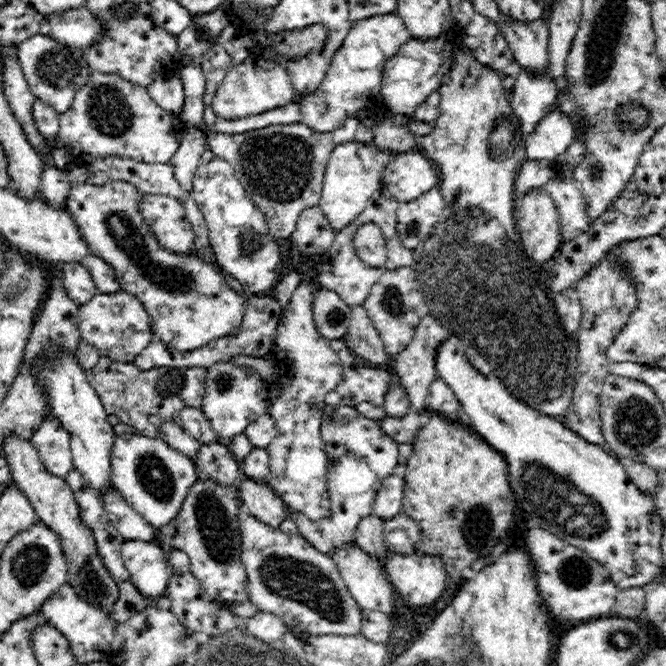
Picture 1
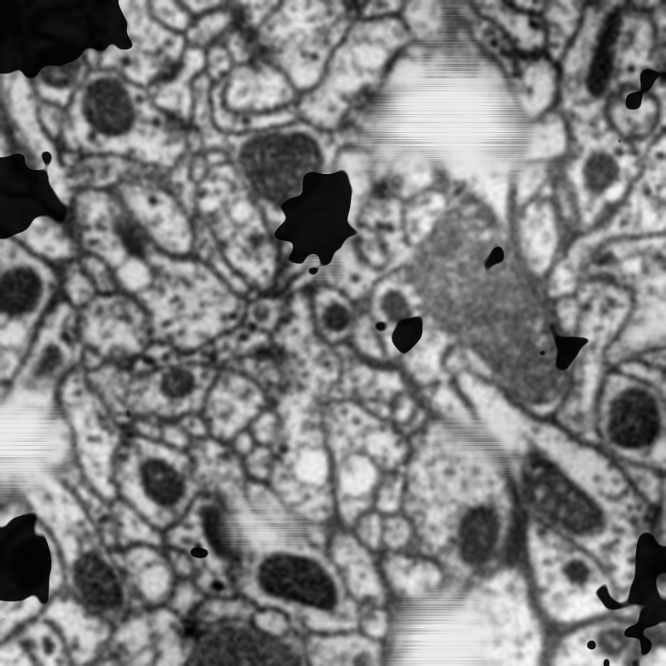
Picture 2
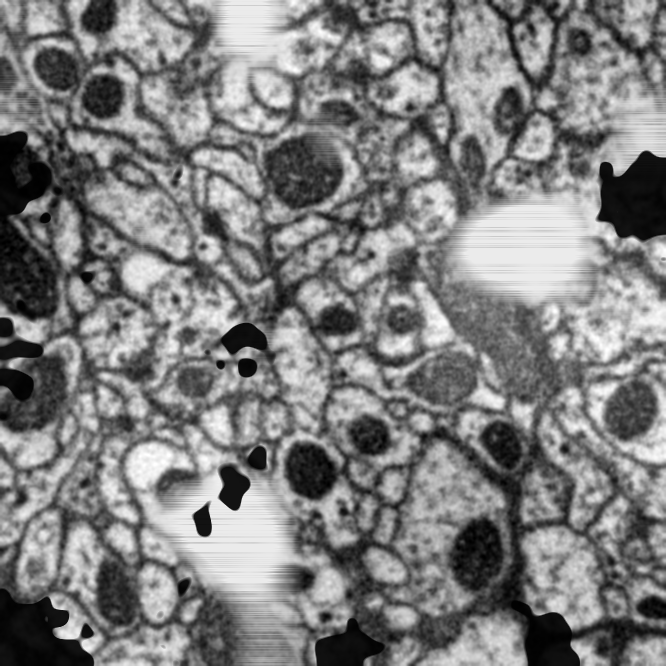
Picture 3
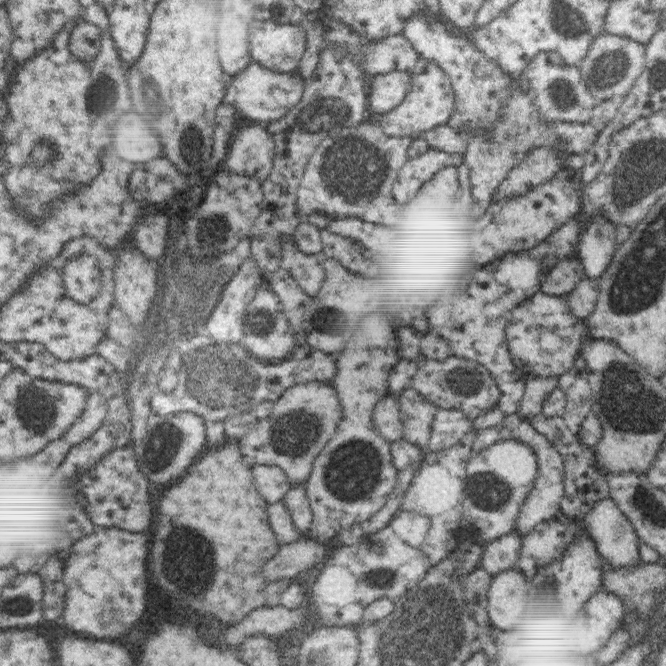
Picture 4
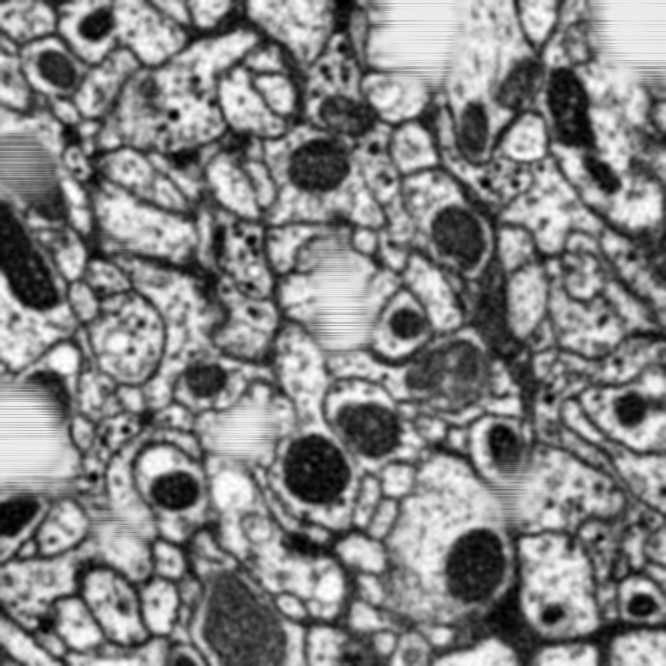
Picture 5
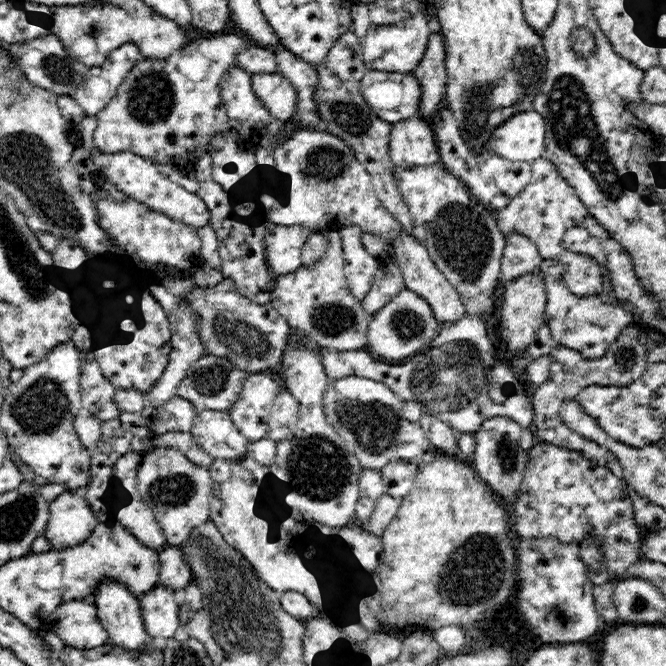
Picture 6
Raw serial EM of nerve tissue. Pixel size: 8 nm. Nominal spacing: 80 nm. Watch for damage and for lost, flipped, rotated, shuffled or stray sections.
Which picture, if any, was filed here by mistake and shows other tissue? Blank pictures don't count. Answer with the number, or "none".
none

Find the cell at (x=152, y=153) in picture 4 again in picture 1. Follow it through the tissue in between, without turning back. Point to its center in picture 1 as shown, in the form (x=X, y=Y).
(x=551, y=137)

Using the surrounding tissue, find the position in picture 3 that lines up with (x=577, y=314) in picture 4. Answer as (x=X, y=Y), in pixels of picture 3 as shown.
(x=88, y=314)

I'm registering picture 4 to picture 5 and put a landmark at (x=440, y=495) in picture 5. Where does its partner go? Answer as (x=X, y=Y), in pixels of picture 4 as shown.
(x=225, y=495)

